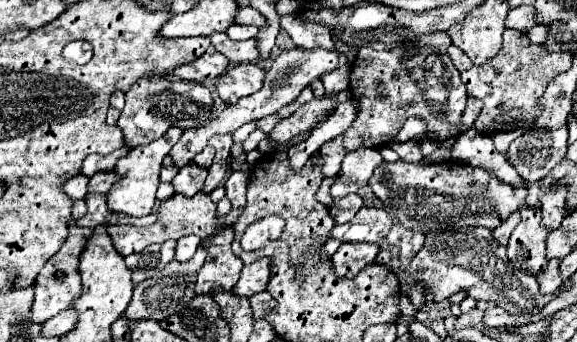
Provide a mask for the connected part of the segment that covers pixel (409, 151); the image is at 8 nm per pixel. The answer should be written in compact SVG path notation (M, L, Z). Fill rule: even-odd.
M411 139L409 143L393 143L389 145L393 151L399 153L399 157L407 163L419 163L423 159L421 151L419 151L419 143L415 139Z

